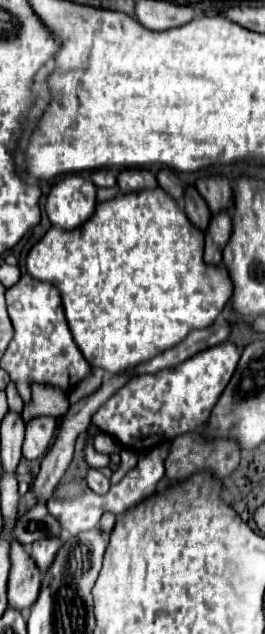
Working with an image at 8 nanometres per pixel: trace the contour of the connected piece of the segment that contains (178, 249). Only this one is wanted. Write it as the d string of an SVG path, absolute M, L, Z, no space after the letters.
M156 187L122 193L110 201L98 203L96 213L74 231L50 227L30 249L26 269L32 277L56 283L60 289L70 331L84 359L92 367L120 373L178 345L192 329L208 327L224 309L226 301L232 297L228 269L224 265L212 267L204 263L202 253L204 233L186 219L176 199Z

